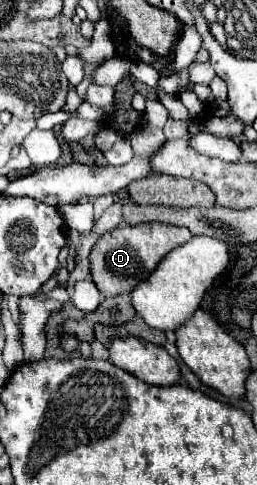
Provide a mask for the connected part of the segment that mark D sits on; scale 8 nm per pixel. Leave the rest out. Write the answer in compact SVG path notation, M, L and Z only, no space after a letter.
M146 222L138 226L120 226L114 230L104 232L92 246L90 252L90 274L98 288L98 292L108 298L122 292L130 292L134 284L138 284L142 278L146 278L156 264L162 260L166 252L170 252L174 246L180 246L190 238L190 230L182 226L162 224L162 222Z

